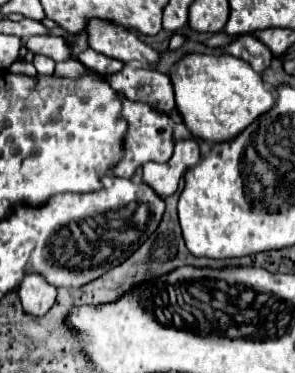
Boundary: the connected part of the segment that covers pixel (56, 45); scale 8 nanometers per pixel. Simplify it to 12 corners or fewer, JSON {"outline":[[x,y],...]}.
{"outline":[[31,36],[25,46],[55,62],[75,58],[63,36]]}

